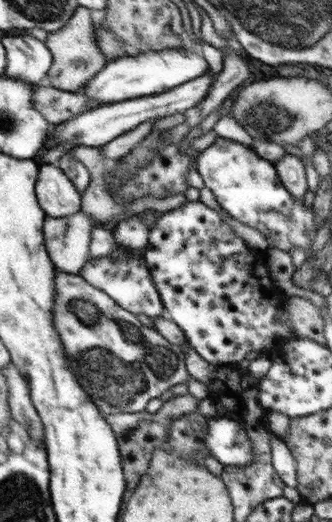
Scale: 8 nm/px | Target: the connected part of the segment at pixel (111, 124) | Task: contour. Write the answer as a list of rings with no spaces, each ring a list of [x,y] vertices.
[[[206,71],[193,81],[184,82],[184,84],[169,89],[161,94],[154,94],[150,97],[139,97],[130,101],[104,105],[96,110],[88,110],[72,120],[62,122],[49,131],[46,144],[66,144],[72,143],[75,146],[104,147],[119,136],[122,136],[130,130],[134,130],[138,124],[148,122],[148,120],[157,120],[166,116],[172,116],[175,113],[183,113],[187,109],[194,107],[198,101],[202,101],[208,88],[212,87],[216,75]]]

